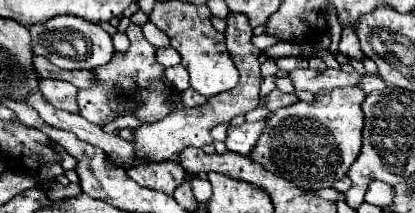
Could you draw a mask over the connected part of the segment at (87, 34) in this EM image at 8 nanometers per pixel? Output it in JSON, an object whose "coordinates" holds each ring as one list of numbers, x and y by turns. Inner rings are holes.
{"coordinates":[[55,16,45,24,31,26,29,30,33,36,33,52,45,56,51,64,61,70,97,68,107,64,115,52,111,36,99,24,91,24,79,16]]}

